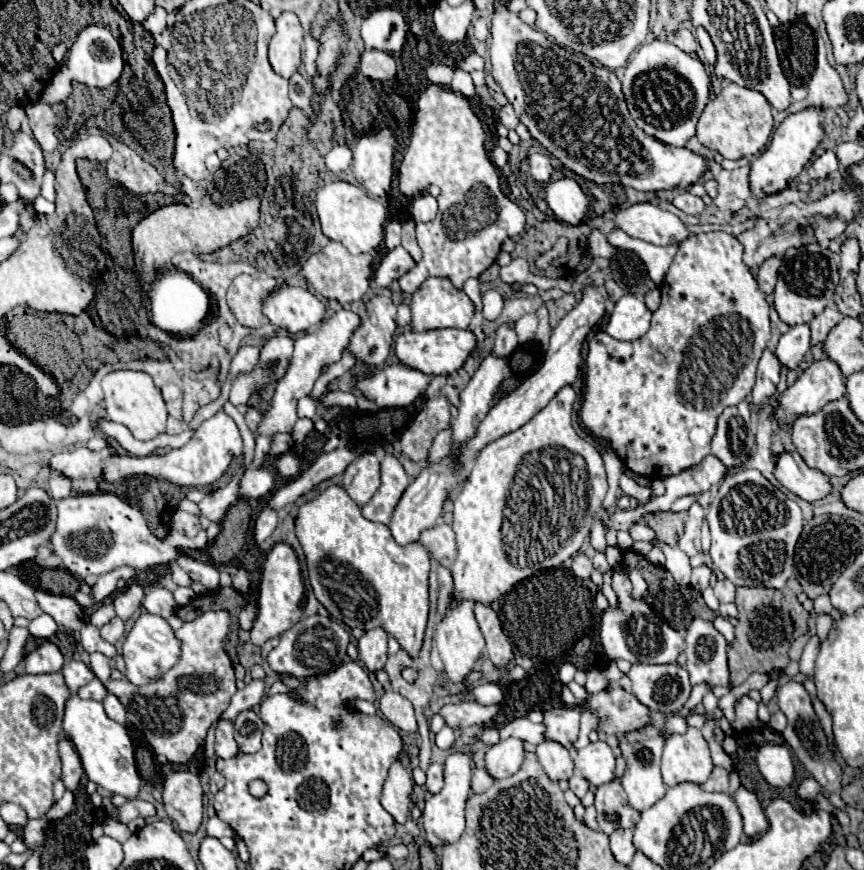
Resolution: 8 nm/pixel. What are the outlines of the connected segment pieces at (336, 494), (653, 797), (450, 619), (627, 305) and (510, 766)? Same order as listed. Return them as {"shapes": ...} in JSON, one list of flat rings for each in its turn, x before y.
{"shapes":[[[330,486,322,490,318,498,304,502,294,520,294,530,306,556,314,594,330,612,330,616,338,622,344,622,348,628,370,630,380,626,388,634,392,634,408,654,416,656,422,646,424,628,428,622,430,556,426,548,420,542,412,542,406,546,396,544,390,528,386,524,366,520,362,516,362,508,352,502,352,498,340,486]],[[638,730,636,734,626,734,620,738,620,750,626,758,626,772,622,776,622,788,628,794,628,802,636,810,646,810,666,794,666,786,660,776,660,754,664,746,664,736,656,730]],[[440,566,438,572,438,580,440,580,440,598,438,598,438,616,440,622,436,626,436,634,434,634,434,642,436,642,436,650,444,662,444,672,446,678,454,684,462,684,468,680,468,674,472,672,476,660,482,656,484,650,484,638,480,634,478,622,474,618,474,602,462,602,458,608,450,608,450,598,452,598,452,576,446,568]],[[626,294,616,302,606,332,616,340,638,340,648,332,650,318,652,312,646,308,642,296]],[[518,738,500,740,486,752,486,768,494,778,514,776,524,762,524,742]]]}

